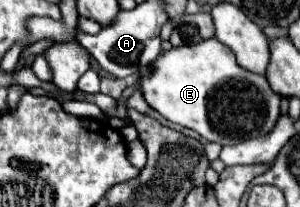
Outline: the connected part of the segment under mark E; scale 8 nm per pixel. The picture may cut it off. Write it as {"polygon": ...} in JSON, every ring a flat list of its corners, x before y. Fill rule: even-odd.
{"polygon":[[206,39,162,53,142,77,140,91,148,105,164,119,220,145,236,145,268,135,280,117,280,97,274,95,268,81,240,67,230,47,218,39]]}

